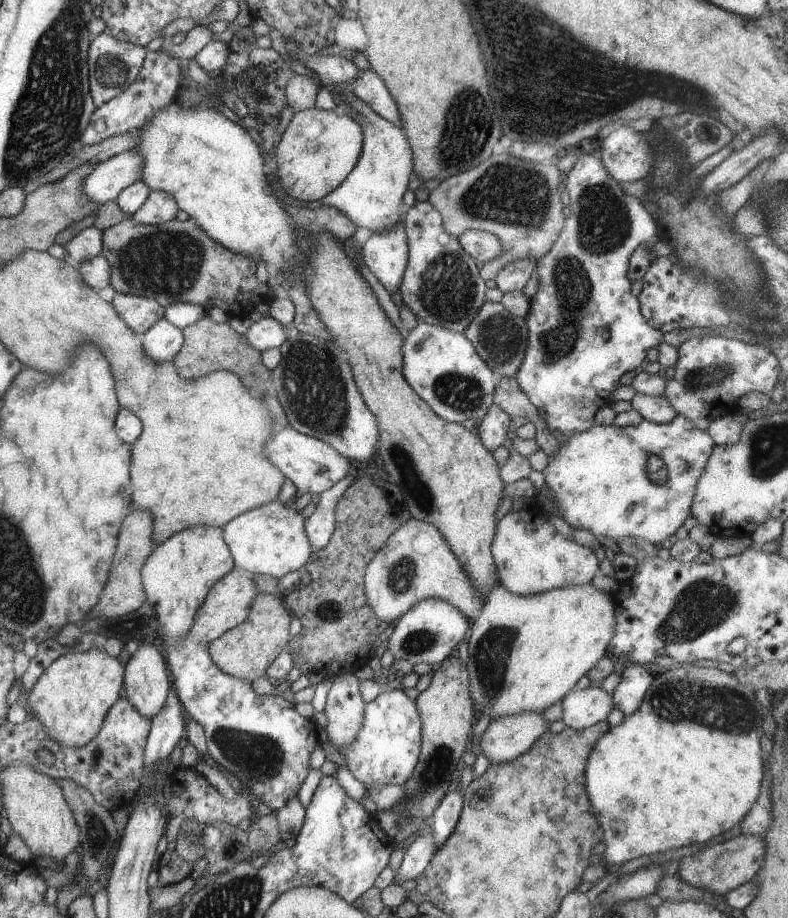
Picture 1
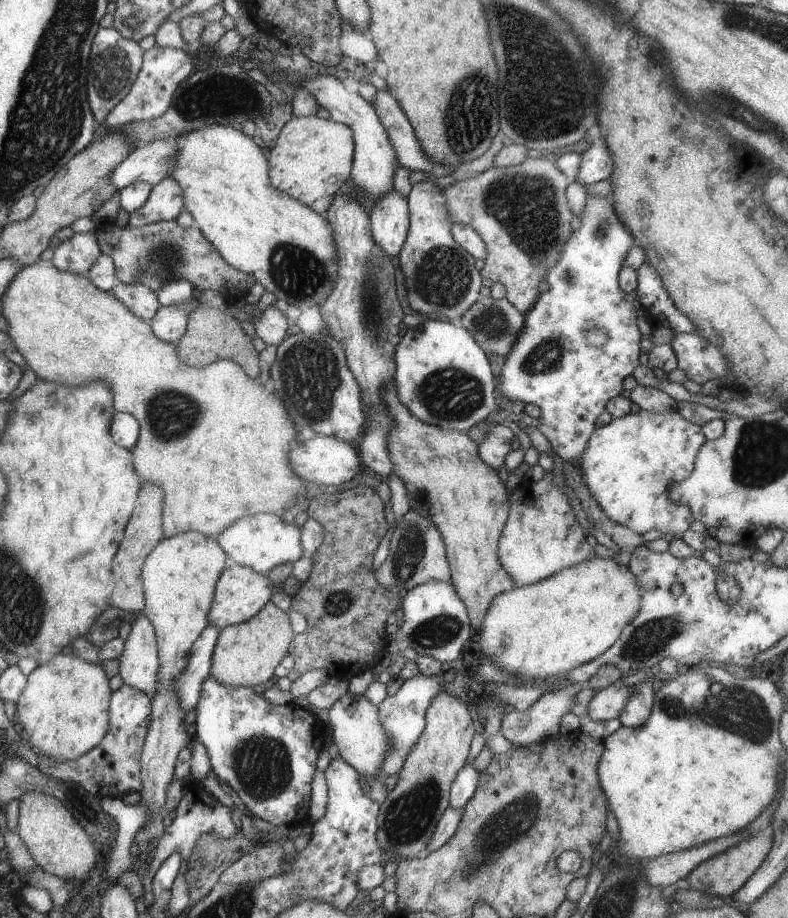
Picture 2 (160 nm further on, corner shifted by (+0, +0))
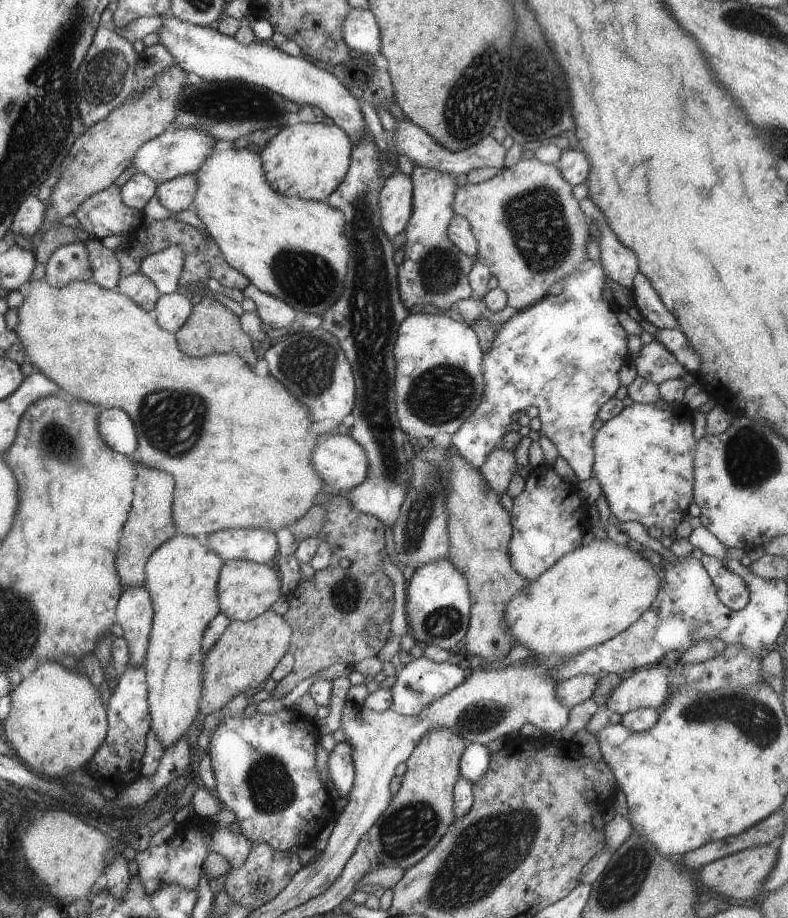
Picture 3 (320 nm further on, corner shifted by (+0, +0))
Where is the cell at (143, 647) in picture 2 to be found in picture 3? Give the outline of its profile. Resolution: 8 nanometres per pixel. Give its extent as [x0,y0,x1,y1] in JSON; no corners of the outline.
[116,585,152,665]

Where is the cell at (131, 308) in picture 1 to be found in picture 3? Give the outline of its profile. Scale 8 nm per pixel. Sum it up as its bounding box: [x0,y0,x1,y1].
[114,271,161,312]

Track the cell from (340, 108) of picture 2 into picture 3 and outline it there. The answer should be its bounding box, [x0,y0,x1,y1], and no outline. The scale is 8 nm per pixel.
[155,15,366,143]

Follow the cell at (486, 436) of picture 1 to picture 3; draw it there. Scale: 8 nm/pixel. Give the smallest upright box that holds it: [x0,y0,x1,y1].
[478,444,515,496]

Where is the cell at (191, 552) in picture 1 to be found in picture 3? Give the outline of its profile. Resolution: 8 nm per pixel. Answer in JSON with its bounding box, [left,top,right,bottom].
[143,534,223,750]

